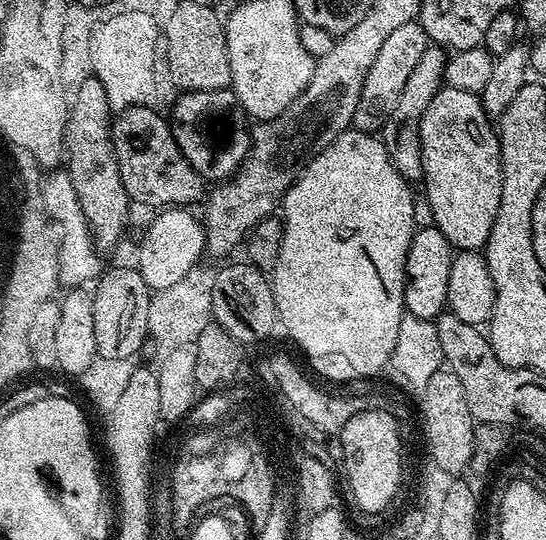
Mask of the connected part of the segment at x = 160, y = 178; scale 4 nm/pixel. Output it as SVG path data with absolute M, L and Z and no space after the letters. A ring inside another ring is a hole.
M151 105L121 109L112 124L118 172L122 172L122 184L129 199L155 208L184 208L190 204L187 202L199 203L206 194L206 180L180 154L169 119L152 109Z

